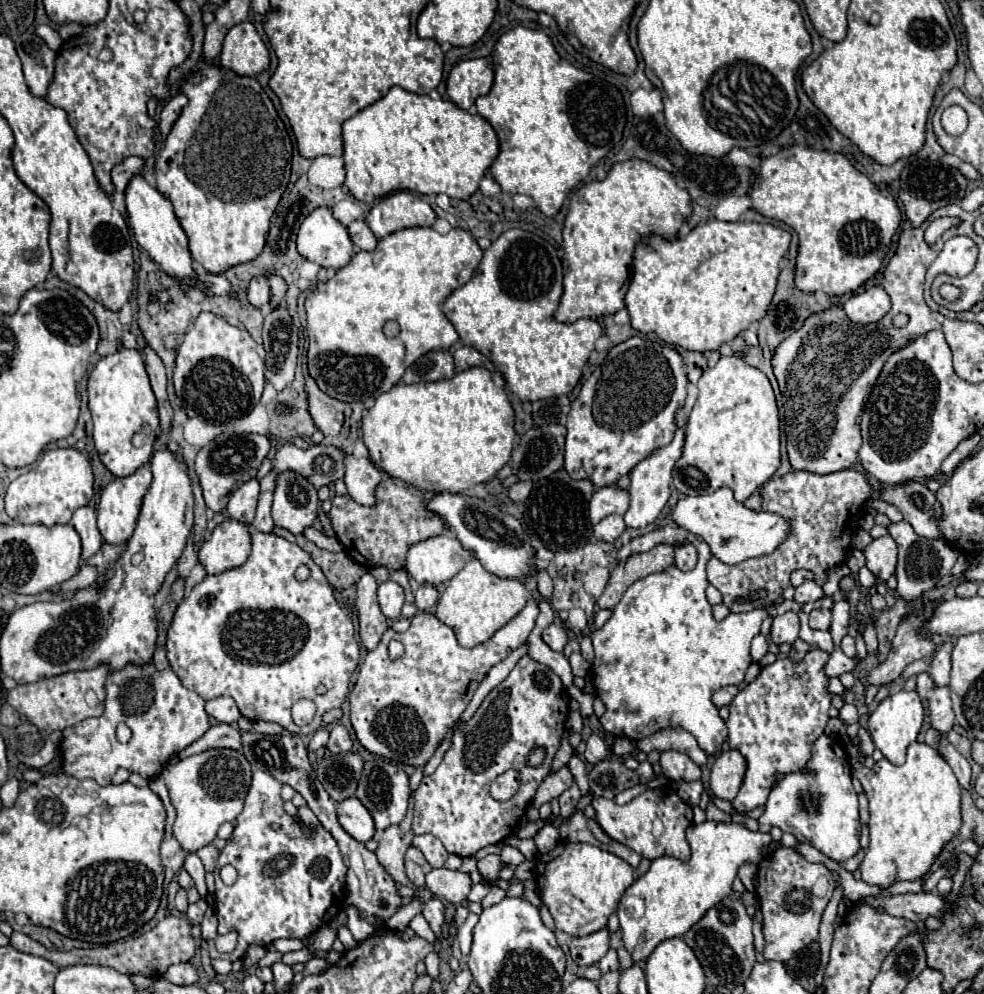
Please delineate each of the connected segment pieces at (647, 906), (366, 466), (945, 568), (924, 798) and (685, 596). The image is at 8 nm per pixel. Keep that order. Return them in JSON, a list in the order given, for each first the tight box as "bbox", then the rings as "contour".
[{"bbox":[618,821,774,963],"contour":[[[704,821],[698,825],[694,823],[688,829],[692,849],[690,859],[680,861],[668,855],[654,859],[650,869],[624,891],[618,905],[624,947],[636,963],[648,959],[664,939],[682,937],[710,907],[732,895],[732,881],[736,879],[738,867],[742,863],[758,865],[764,849],[774,845],[770,833],[750,831],[744,823],[734,821]]]},{"bbox":[344,457,382,505],"contour":[[[346,457],[346,475],[344,483],[348,487],[348,495],[360,505],[374,505],[374,489],[382,481],[382,473],[374,467],[370,459],[354,459]]]},{"bbox":[888,521,958,601],"contour":[[[898,521],[898,523],[890,523],[888,527],[890,537],[898,543],[898,567],[896,567],[896,577],[898,577],[898,591],[900,597],[904,597],[906,601],[918,599],[924,591],[930,591],[942,577],[946,577],[950,573],[950,569],[954,567],[956,559],[958,559],[958,549],[952,547],[948,541],[944,539],[926,539],[926,537],[918,537],[912,529],[912,525],[908,521]]]},{"bbox":[854,743,962,887],"contour":[[[912,743],[908,747],[906,763],[896,767],[888,763],[888,759],[882,759],[874,763],[872,769],[866,769],[862,763],[854,765],[854,777],[860,779],[866,797],[870,801],[870,845],[864,861],[860,863],[862,879],[870,885],[878,887],[888,887],[894,881],[914,881],[920,879],[942,847],[958,833],[962,821],[960,821],[960,785],[956,781],[956,775],[948,761],[930,745],[926,743]]]},{"bbox":[592,541,768,755],"contour":[[[702,541],[698,545],[698,563],[692,571],[680,571],[676,565],[670,565],[662,573],[638,579],[626,589],[606,625],[592,633],[596,653],[592,663],[592,681],[596,695],[606,705],[606,713],[600,717],[604,731],[616,737],[627,737],[630,741],[639,741],[658,729],[682,727],[696,737],[706,755],[718,753],[724,745],[728,729],[712,703],[712,695],[720,687],[740,685],[744,681],[744,673],[752,663],[750,641],[760,633],[768,607],[752,609],[748,613],[730,613],[724,621],[716,623],[712,617],[712,605],[706,599],[706,563],[710,557],[710,547]]]}]

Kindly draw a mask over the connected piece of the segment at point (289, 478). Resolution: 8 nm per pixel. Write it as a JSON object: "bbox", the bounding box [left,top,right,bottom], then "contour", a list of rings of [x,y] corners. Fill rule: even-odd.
{"bbox":[272,471,318,535],"contour":[[[282,471],[276,477],[272,517],[276,527],[286,527],[294,535],[314,523],[318,515],[318,495],[306,477],[294,471]]]}

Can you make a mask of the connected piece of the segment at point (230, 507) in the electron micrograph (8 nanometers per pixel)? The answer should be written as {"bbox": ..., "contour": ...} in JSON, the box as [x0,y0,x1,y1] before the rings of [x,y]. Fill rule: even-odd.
{"bbox":[226,479,260,525],"contour":[[[250,479],[236,493],[232,493],[230,501],[226,505],[226,511],[228,511],[230,519],[236,519],[236,521],[246,523],[246,525],[252,525],[254,513],[256,513],[258,493],[260,493],[260,483],[256,479]]]}

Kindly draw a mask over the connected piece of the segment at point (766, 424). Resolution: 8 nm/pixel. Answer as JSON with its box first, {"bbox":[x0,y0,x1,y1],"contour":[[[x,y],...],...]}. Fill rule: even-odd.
{"bbox":[672,357,780,503],"contour":[[[720,357],[720,361],[706,369],[698,381],[698,399],[688,417],[686,441],[682,457],[672,471],[674,487],[684,495],[708,495],[718,487],[730,487],[734,497],[742,503],[758,487],[762,487],[780,467],[780,417],[776,397],[768,377],[738,357]]]}

